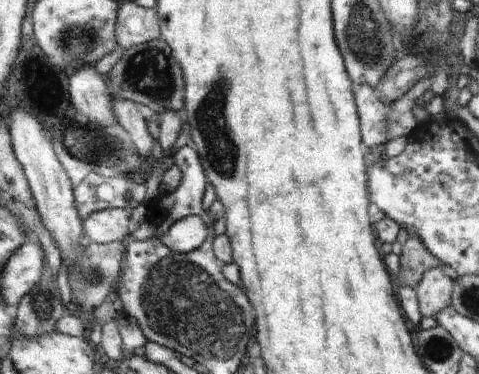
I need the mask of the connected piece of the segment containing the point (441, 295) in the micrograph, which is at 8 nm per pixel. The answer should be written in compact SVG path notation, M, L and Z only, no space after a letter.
M431 268L425 271L415 288L422 317L434 316L451 304L454 281L441 268Z

